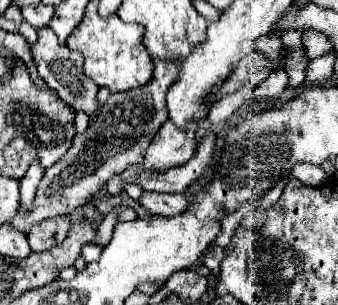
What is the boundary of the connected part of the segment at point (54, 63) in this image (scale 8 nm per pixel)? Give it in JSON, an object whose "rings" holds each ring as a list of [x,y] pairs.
{"rings":[[[42,27],[36,29],[38,31],[38,39],[34,45],[30,45],[32,57],[36,61],[36,69],[38,75],[46,81],[46,85],[58,93],[60,99],[68,101],[76,111],[84,111],[88,115],[92,115],[98,107],[96,101],[96,93],[98,93],[98,85],[84,73],[82,69],[82,57],[76,51],[70,51],[66,45],[62,45],[56,35],[52,35],[50,27]]]}

